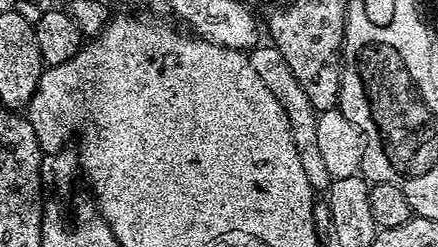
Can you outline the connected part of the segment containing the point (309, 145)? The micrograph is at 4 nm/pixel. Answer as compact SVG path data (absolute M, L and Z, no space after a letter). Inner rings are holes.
M262 43L251 49L248 56L254 71L265 82L265 86L269 87L270 93L277 98L290 121L291 140L294 141L295 149L298 151L298 159L302 164L302 169L305 170L306 181L310 182L313 192L327 192L331 177L317 142L319 114L316 108L310 104L309 97L302 90L302 85L298 84L298 79L290 70L290 65L287 64L285 57L279 53L276 47L270 43Z

